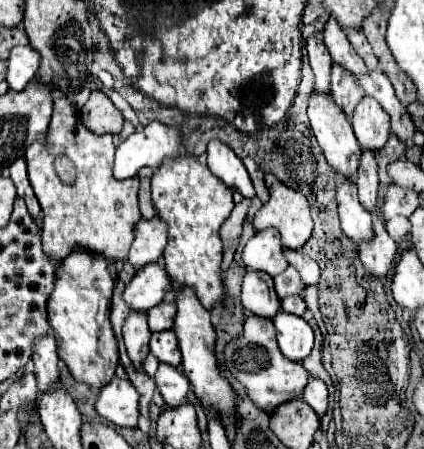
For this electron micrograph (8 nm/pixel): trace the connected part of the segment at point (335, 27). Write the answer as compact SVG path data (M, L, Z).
M333 18L327 20L323 36L325 36L325 44L327 44L329 52L331 52L333 62L337 62L343 68L351 70L355 76L359 76L361 72L367 72L365 62L359 58L359 54L353 50L351 42L347 40L345 30Z

